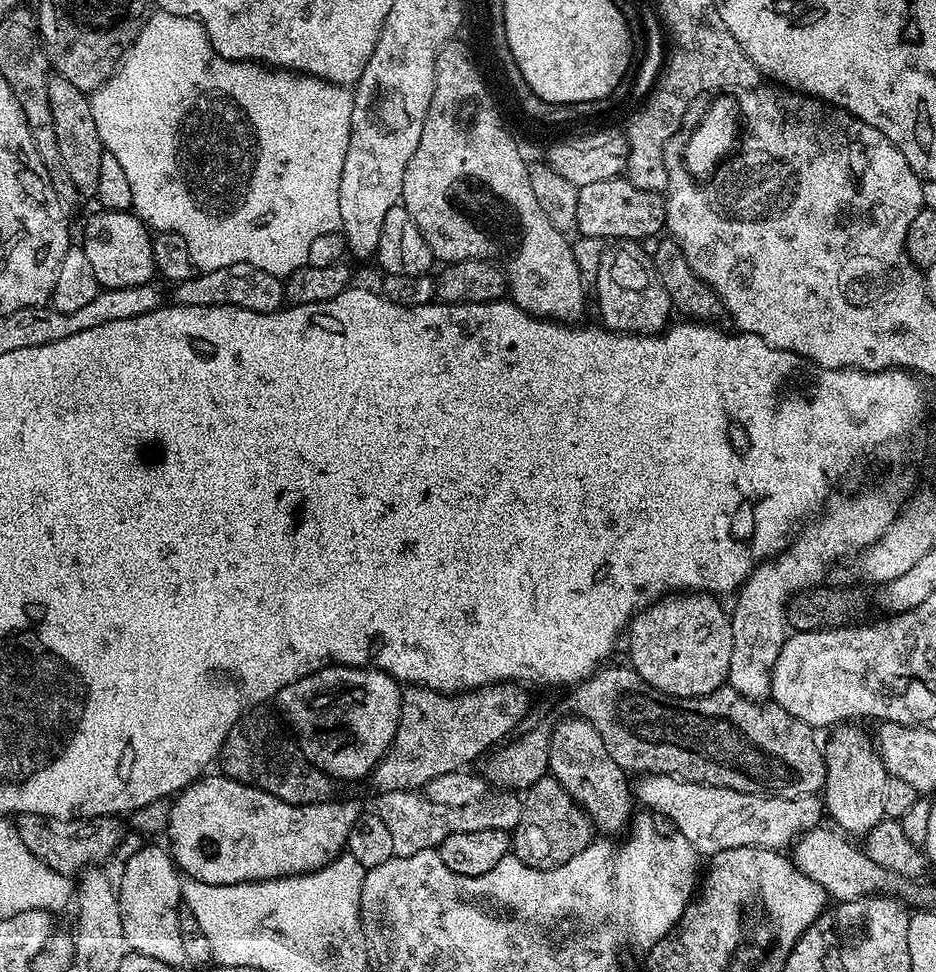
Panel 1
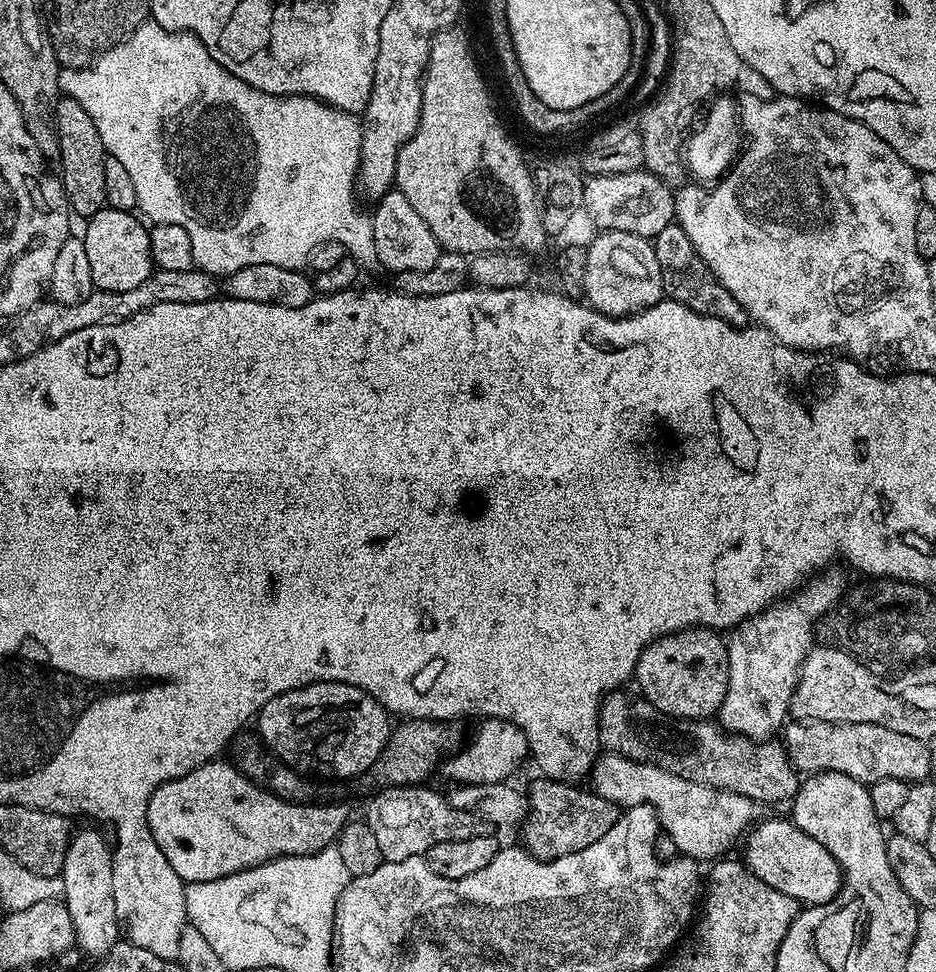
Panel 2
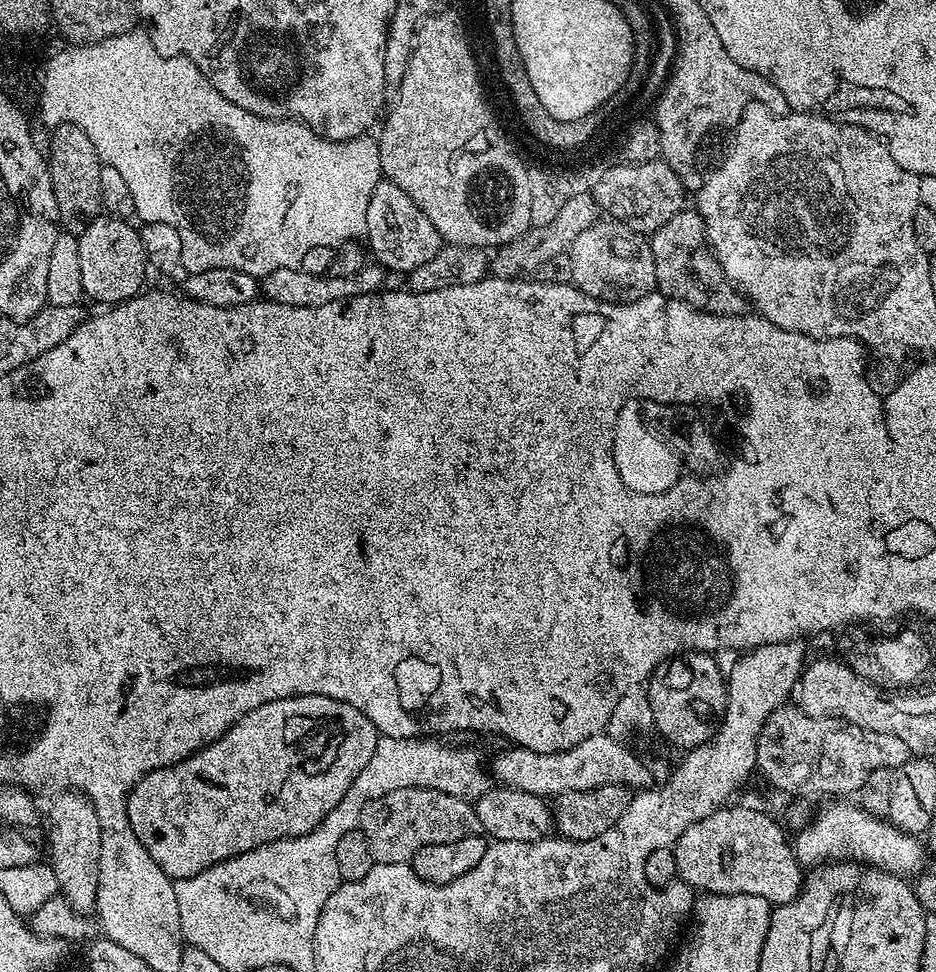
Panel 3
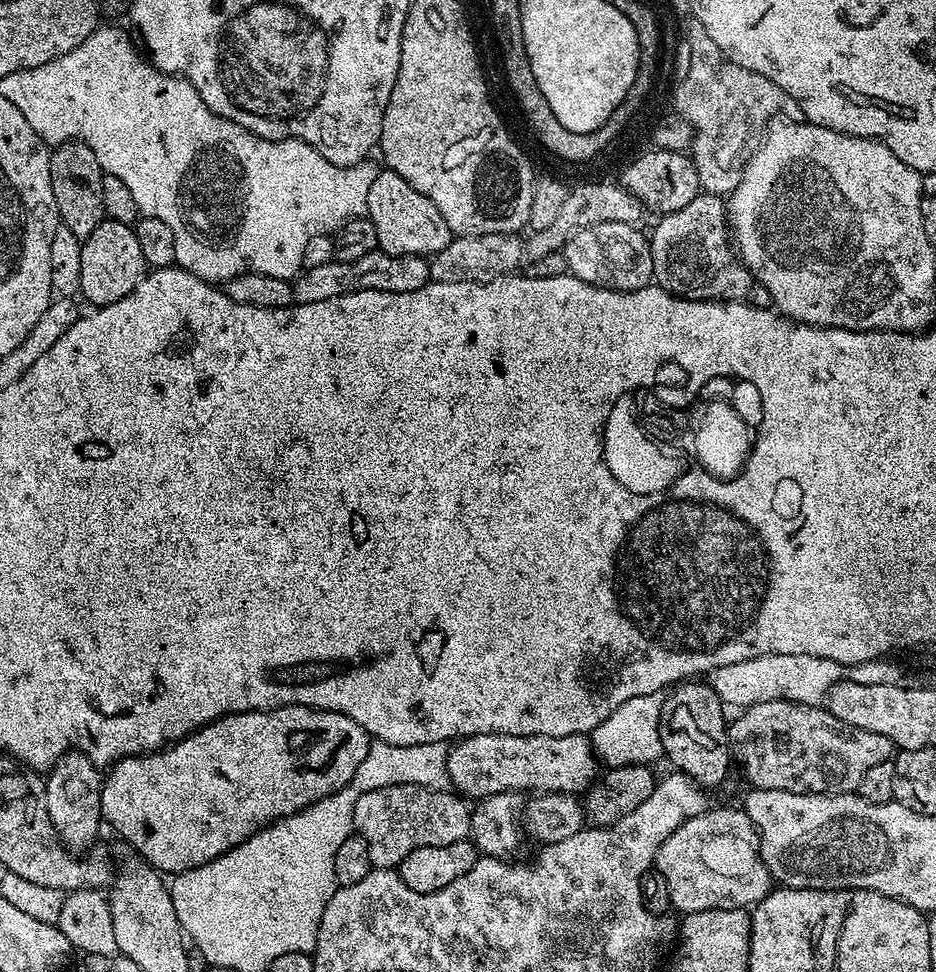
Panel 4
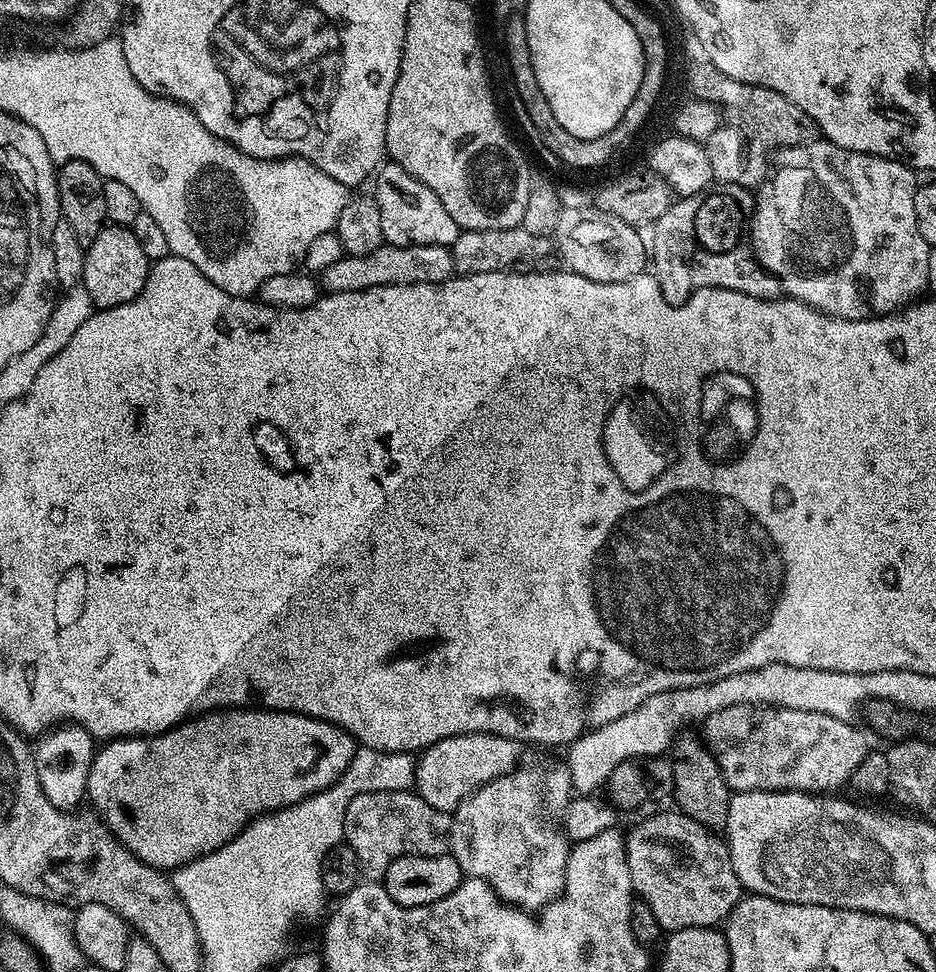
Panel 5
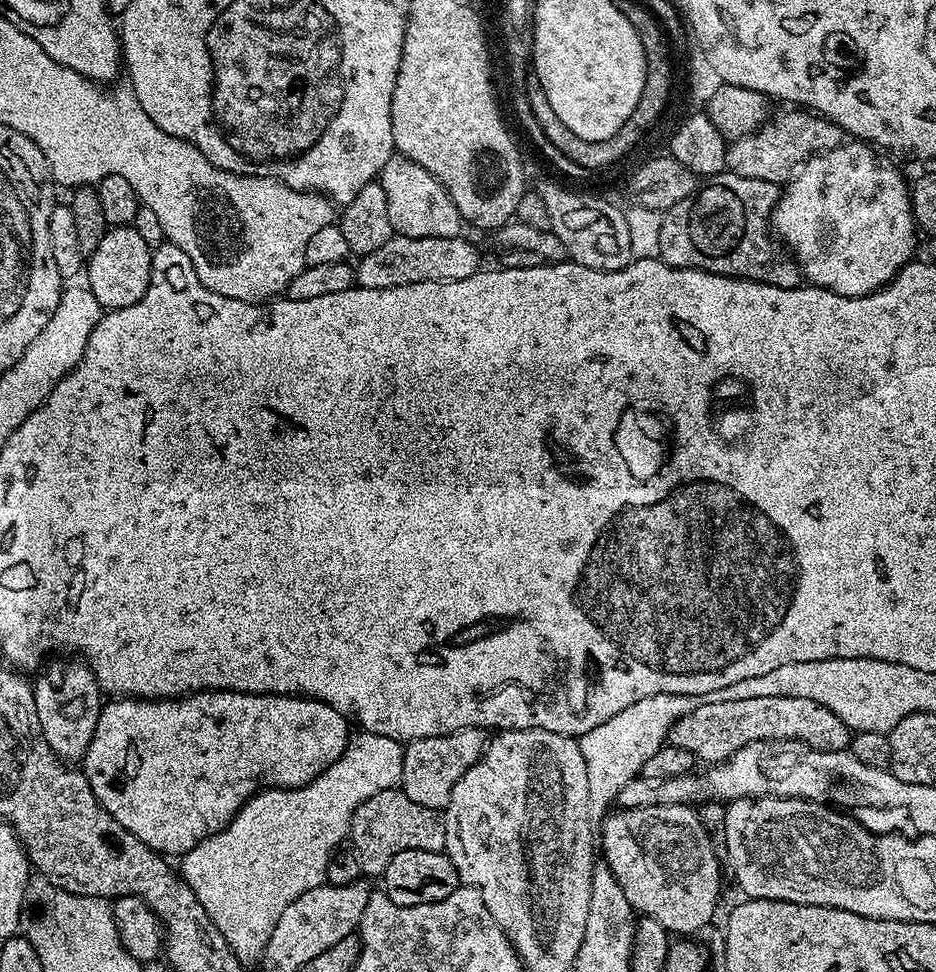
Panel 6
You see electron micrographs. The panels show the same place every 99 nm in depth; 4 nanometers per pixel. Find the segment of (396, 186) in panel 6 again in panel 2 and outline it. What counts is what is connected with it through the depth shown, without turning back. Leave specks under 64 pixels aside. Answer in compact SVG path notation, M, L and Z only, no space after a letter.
M390 190L385 196L375 201L371 209L372 229L374 230L374 246L378 249L380 268L389 268L392 274L406 270L426 270L438 262L441 254L440 243L430 234L430 226L422 222L422 217L410 206L406 194Z

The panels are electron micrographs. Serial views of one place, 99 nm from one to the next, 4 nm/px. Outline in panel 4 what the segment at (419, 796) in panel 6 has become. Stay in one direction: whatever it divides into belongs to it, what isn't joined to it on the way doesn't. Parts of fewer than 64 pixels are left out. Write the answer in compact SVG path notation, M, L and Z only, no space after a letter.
M491 732L459 739L451 745L447 756L447 772L453 787L474 800L506 792L580 794L597 777L596 764L598 758L587 735L520 736Z

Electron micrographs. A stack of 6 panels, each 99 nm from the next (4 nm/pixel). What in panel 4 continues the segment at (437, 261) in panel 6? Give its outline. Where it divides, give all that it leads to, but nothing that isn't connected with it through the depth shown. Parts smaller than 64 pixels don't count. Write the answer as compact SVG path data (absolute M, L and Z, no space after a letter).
M379 250L358 258L354 263L333 258L322 266L301 271L292 284L296 304L326 302L326 298L338 298L354 294L358 290L382 290L383 292L409 292L429 283L429 261L422 256L395 256Z

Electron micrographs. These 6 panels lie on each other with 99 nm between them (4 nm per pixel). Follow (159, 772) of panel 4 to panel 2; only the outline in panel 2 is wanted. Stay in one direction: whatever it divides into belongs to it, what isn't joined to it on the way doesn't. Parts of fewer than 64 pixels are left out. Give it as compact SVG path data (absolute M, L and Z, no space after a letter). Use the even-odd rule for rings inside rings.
M318 682L270 698L270 702L266 702L266 706L260 708L254 725L256 724L257 730L260 731L259 739L264 747L277 757L283 758L291 767L316 778L327 778L329 781L337 782L336 780L348 780L351 776L360 776L363 772L365 775L379 760L384 747L388 745L388 719L390 716L386 709L358 686ZM217 758L190 770L190 774L182 778L160 784L148 803L148 825L154 842L158 842L158 850L162 850L166 862L174 866L174 874L189 885L226 878L283 856L314 854L329 847L348 823L350 813L344 804L328 803L332 802L297 804L284 800L259 784L253 784L235 764Z

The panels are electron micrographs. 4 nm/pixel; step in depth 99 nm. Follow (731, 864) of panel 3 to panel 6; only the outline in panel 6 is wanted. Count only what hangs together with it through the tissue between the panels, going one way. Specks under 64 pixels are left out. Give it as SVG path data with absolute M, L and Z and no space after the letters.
M627 813L611 816L603 821L604 856L625 902L669 934L706 927L716 912L716 895L720 892L715 854L707 852L680 824L668 820L628 824Z

